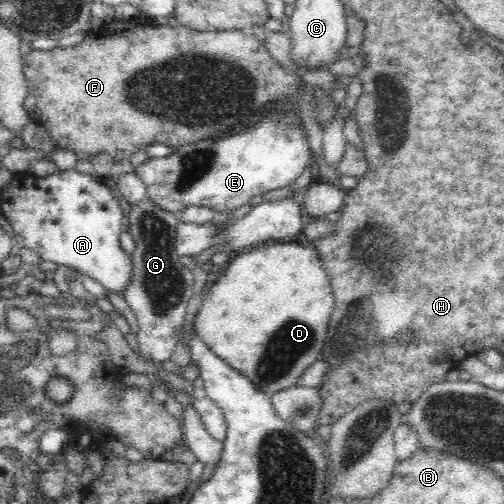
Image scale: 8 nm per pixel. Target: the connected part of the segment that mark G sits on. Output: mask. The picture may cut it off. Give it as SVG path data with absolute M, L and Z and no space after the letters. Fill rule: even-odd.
M148 197L133 204L127 215L127 232L134 239L135 249L131 252L132 278L123 297L136 314L139 322L137 341L144 360L152 358L158 362L170 360L176 342L176 330L182 326L188 300L194 295L194 275L180 262L176 245L178 215L156 207Z

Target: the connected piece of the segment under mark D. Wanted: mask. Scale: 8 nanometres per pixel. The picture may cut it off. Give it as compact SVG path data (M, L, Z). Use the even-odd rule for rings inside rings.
M292 241L289 243L270 243L238 253L232 262L227 263L212 277L206 291L203 293L202 306L195 315L194 329L216 356L219 356L234 370L248 377L252 383L256 384L256 387L271 397L275 392L283 388L294 386L302 372L312 365L313 362L320 359L324 341L327 339L330 313L334 305L334 295L331 291L328 273L324 270L316 249L310 249Z

